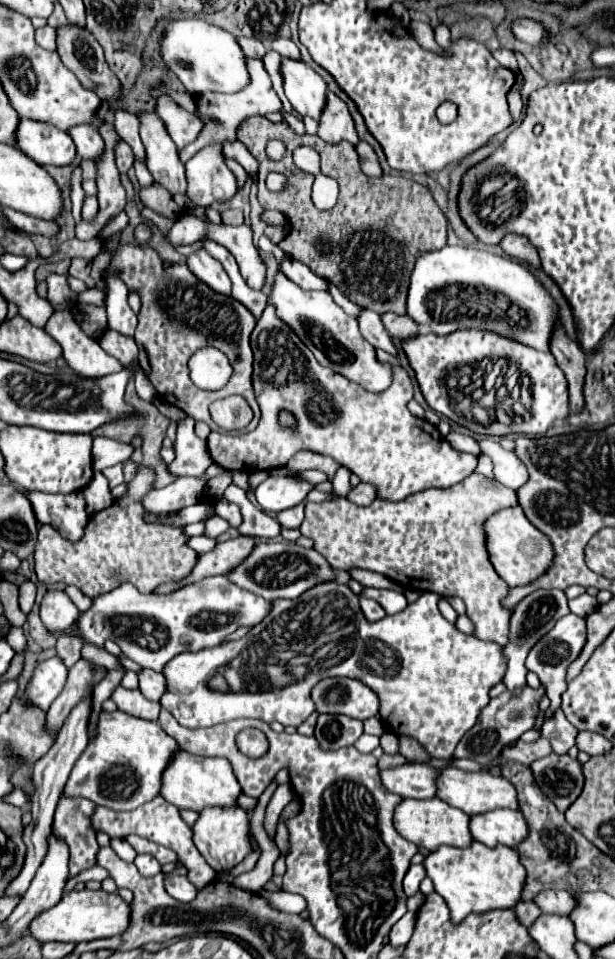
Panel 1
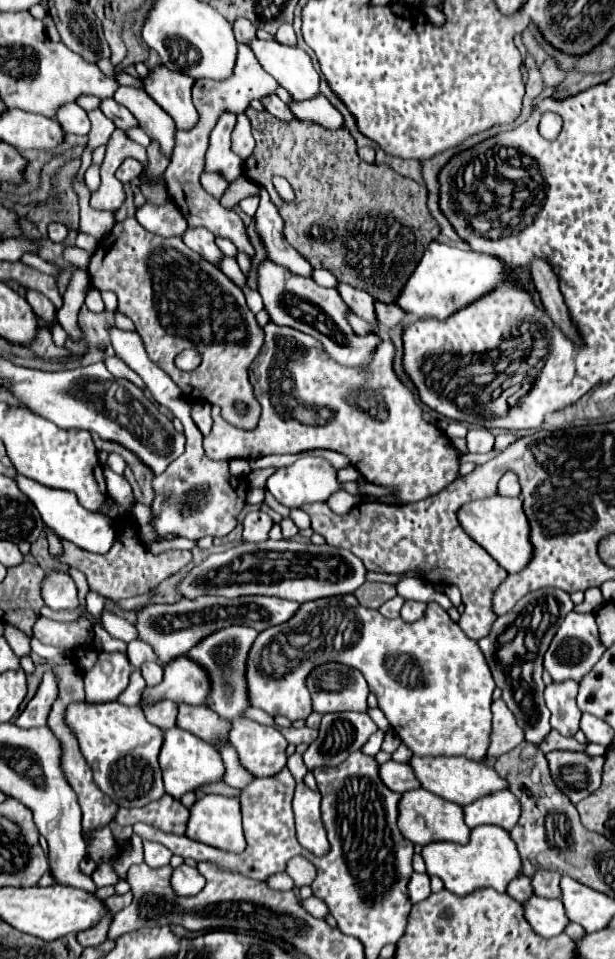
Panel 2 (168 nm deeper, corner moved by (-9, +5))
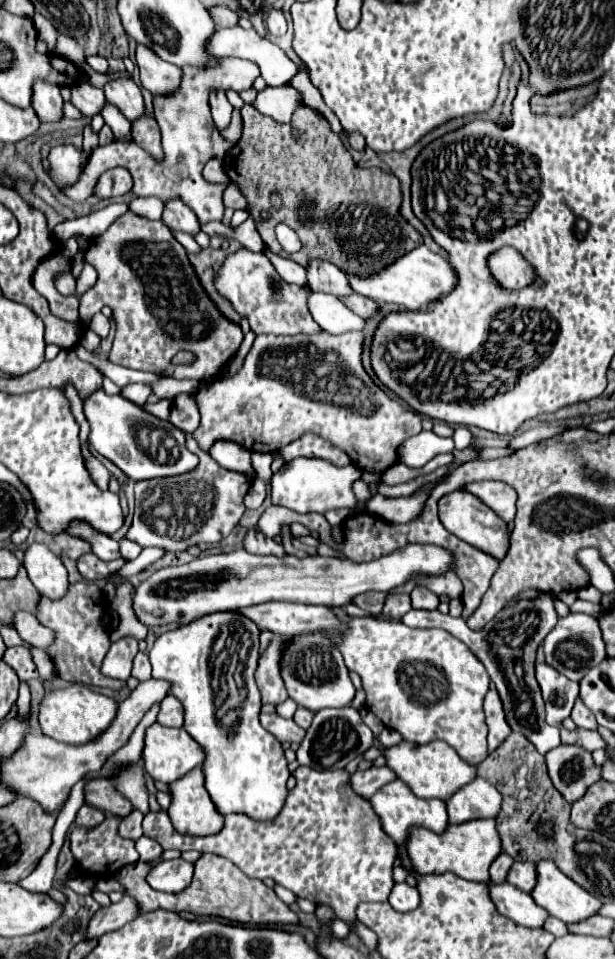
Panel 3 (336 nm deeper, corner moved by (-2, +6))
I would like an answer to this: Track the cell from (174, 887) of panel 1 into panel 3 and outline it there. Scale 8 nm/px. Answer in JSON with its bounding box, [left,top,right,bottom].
[148,859,194,893]

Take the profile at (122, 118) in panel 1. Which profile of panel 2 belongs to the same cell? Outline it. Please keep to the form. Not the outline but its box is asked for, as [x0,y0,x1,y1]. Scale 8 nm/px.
[99,98,137,130]

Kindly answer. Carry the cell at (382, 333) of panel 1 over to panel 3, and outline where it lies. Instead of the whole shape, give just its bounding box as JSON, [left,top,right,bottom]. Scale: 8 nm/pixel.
[308,261,354,297]

